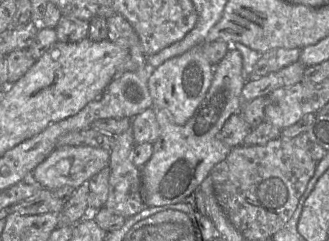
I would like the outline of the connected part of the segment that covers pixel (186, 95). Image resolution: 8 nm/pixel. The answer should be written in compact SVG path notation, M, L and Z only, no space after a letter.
M196 46L182 55L173 57L148 74L148 87L153 109L165 110L177 125L184 125L205 98L214 75L214 67L203 53L203 46Z

